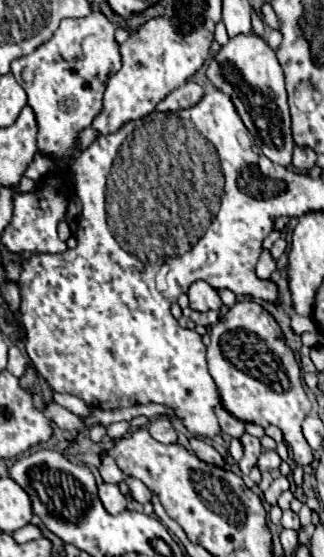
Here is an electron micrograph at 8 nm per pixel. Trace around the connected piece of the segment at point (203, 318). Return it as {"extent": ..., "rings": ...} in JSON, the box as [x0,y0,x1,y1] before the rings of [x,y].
{"extent":[182,307,219,327],"rings":[[[190,307],[182,310],[184,316],[190,317],[194,323],[198,325],[204,325],[204,327],[210,327],[214,325],[216,321],[219,321],[219,311],[211,310],[206,311],[206,313],[200,313],[200,311],[192,311]]]}

